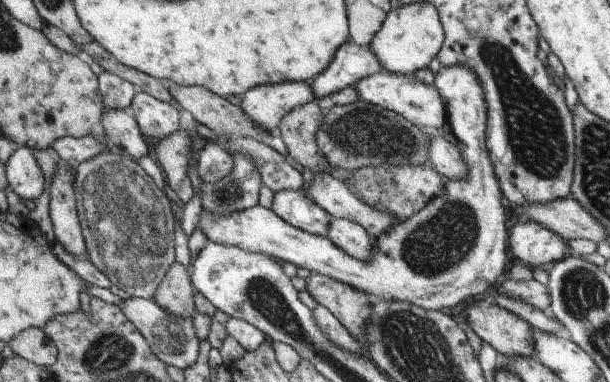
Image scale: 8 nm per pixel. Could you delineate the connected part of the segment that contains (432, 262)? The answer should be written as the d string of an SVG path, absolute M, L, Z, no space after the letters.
M465 65L440 66L435 74L433 87L437 95L441 97L443 109L445 109L445 121L453 137L457 141L461 159L467 163L467 173L463 179L457 181L443 180L443 189L437 197L433 197L421 211L417 211L411 217L399 220L397 225L389 227L377 235L371 237L371 255L365 261L353 259L347 253L343 253L327 237L311 235L301 231L280 217L272 210L259 204L243 211L233 211L229 215L211 215L211 211L199 213L199 219L195 228L199 229L211 243L237 247L249 253L260 253L280 263L293 263L295 267L303 267L307 271L315 272L331 279L337 279L357 291L363 291L371 296L389 301L405 301L421 309L437 311L445 307L457 307L461 301L469 301L486 294L497 280L497 277L505 269L505 241L507 232L505 228L505 211L501 205L501 192L493 175L493 168L485 149L486 129L486 103L483 97L481 83L477 75L465 67Z

